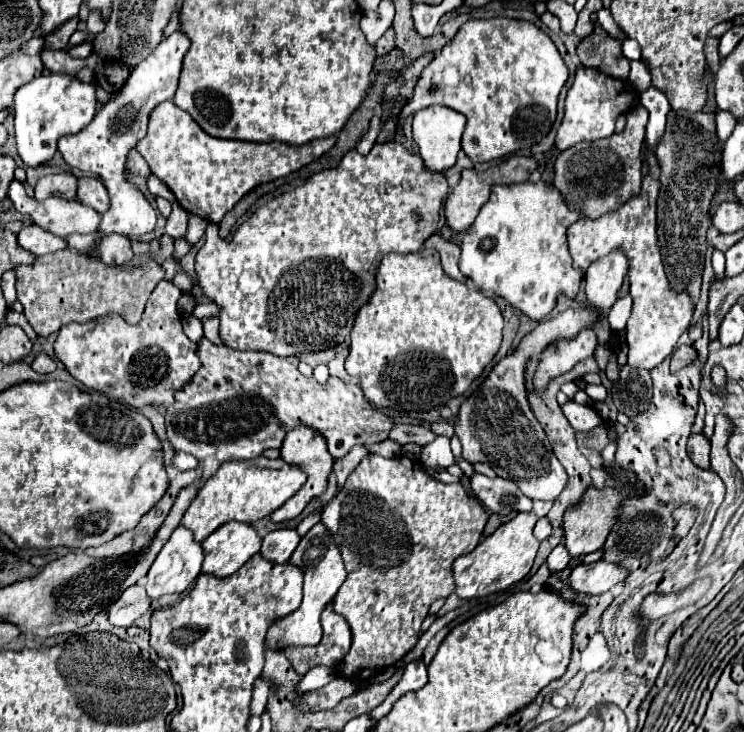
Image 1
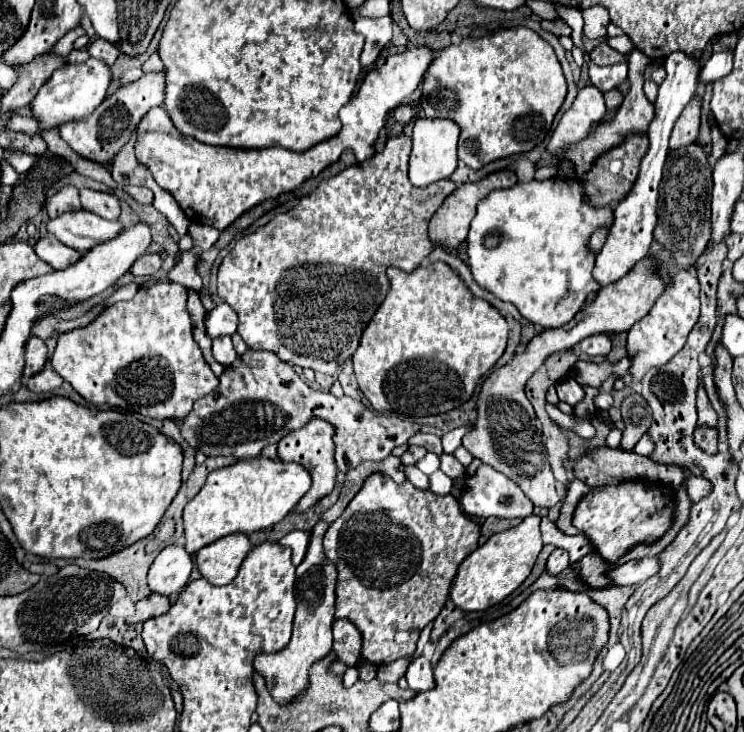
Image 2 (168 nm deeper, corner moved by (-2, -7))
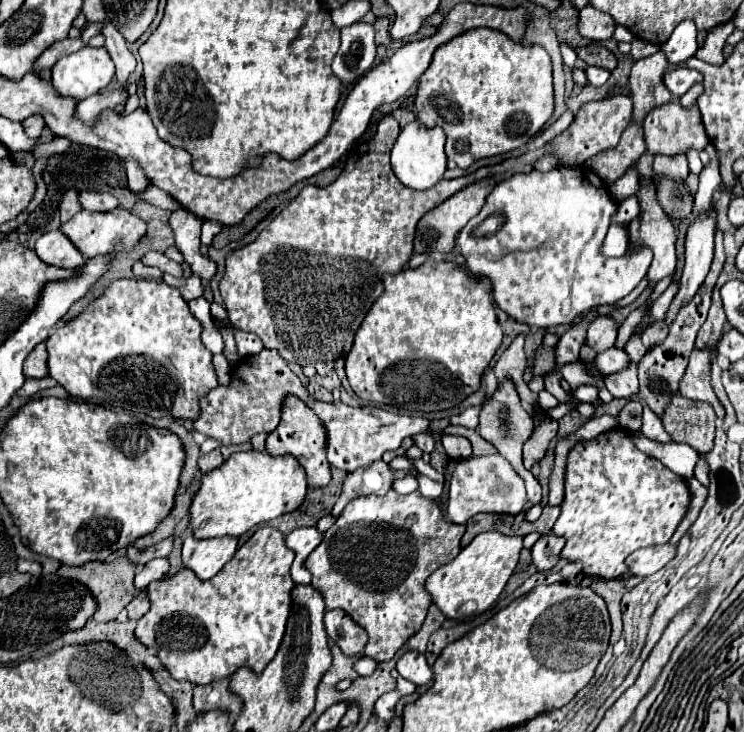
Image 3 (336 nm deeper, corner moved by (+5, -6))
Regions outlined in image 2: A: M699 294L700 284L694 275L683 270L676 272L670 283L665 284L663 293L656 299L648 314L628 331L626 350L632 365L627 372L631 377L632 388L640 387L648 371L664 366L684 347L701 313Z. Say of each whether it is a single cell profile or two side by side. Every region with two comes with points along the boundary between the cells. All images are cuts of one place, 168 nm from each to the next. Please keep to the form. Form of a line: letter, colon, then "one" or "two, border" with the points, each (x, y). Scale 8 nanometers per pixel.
A: one

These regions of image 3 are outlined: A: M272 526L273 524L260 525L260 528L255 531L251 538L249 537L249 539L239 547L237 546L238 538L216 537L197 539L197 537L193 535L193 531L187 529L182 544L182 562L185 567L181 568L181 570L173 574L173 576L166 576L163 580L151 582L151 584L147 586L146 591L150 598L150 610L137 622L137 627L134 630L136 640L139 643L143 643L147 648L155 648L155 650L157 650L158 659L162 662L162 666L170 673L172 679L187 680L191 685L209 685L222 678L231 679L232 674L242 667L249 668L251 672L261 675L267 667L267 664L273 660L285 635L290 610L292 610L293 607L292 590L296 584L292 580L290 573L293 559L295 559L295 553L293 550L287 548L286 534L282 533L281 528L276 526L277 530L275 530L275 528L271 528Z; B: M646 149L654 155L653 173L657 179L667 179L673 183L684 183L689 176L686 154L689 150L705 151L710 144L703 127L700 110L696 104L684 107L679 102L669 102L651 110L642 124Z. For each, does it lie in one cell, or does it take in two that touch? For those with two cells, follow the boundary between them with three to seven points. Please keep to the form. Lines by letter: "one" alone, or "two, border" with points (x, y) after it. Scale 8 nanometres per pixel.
A: two, border (238, 547), (219, 571), (207, 579), (200, 579), (188, 567), (185, 567)
B: two, border (684, 155), (679, 153), (674, 156), (659, 154), (654, 156)

